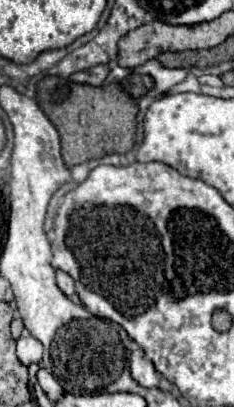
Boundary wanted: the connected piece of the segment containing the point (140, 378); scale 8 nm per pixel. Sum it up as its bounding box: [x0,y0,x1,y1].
[129,350,159,388]

